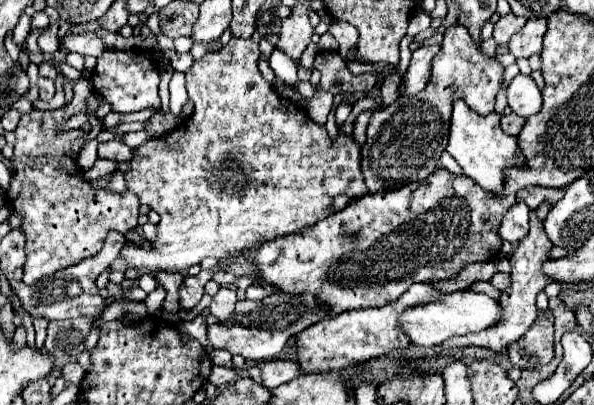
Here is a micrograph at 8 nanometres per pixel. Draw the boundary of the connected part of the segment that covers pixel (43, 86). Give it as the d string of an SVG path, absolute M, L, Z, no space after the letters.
M40 78L38 80L38 88L40 88L40 100L44 100L44 102L52 100L52 96L54 96L54 80Z

